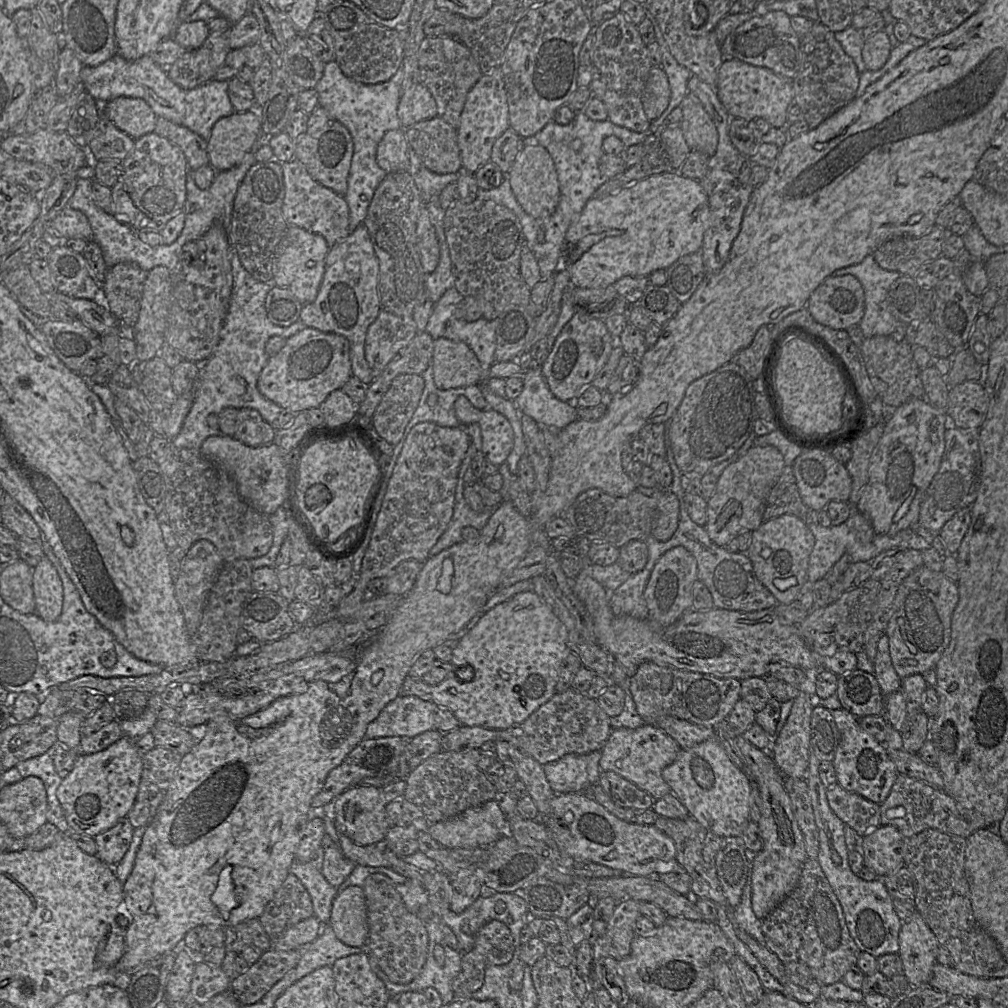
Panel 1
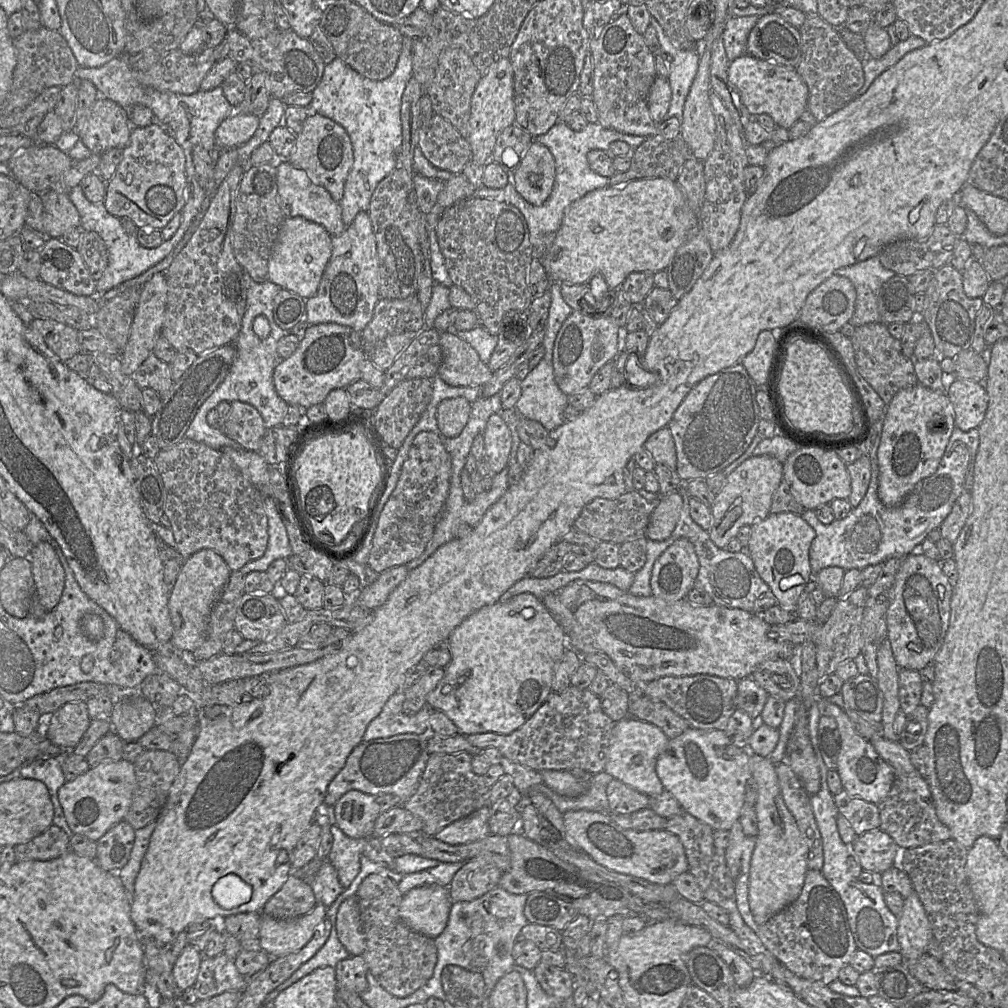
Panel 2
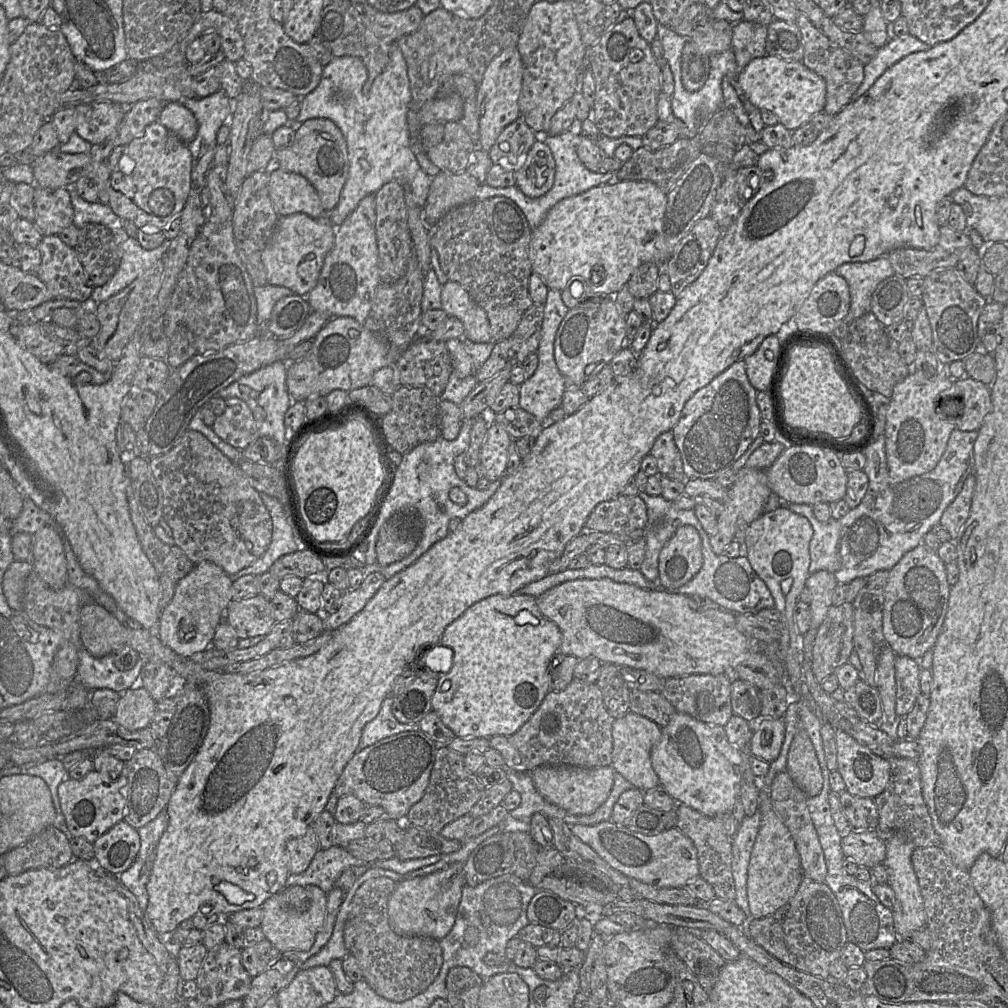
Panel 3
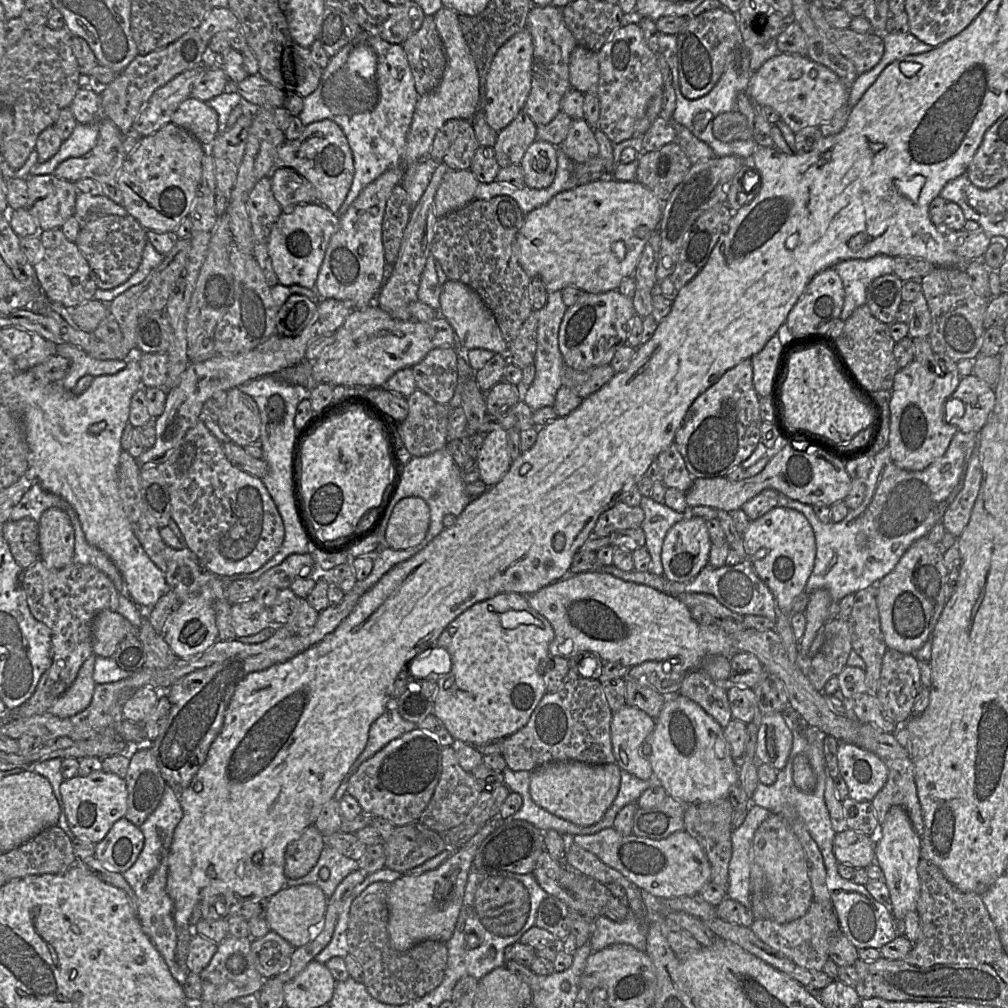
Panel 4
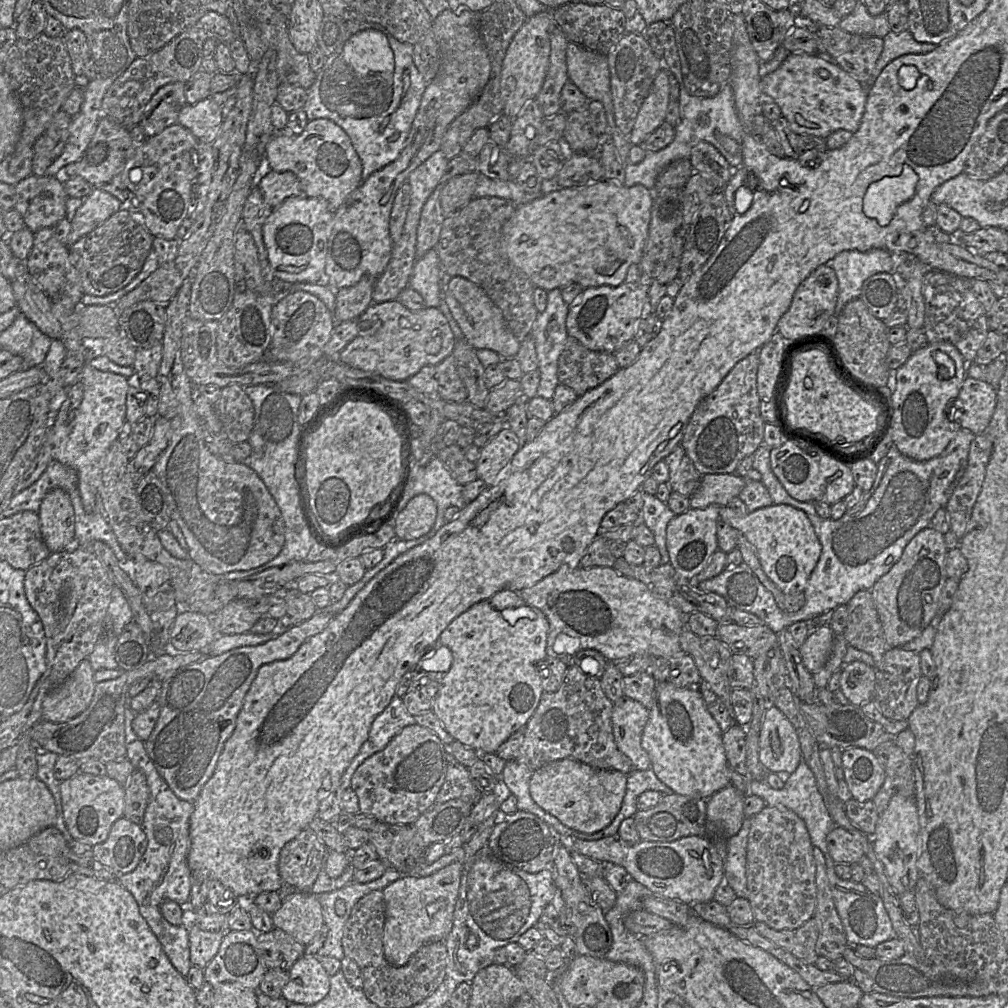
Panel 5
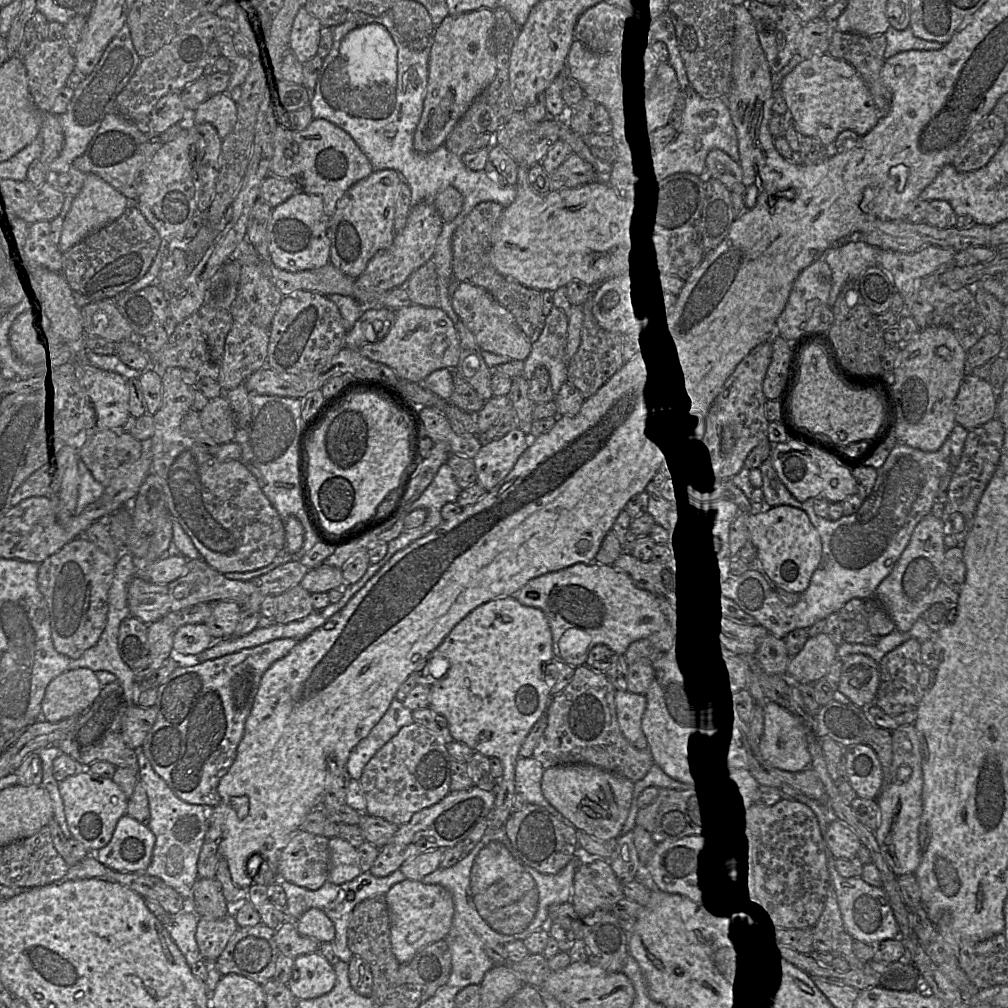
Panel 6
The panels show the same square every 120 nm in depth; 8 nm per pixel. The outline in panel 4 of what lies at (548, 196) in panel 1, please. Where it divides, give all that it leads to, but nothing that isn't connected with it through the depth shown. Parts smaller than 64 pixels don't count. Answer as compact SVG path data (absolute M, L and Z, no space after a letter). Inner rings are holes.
M535 140L526 150L520 164L525 184L529 188L544 189L554 180L557 169L557 147Z

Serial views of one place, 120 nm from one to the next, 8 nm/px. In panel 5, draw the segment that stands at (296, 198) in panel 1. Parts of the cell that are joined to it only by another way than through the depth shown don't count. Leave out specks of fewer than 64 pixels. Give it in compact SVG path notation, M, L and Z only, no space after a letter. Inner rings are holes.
M269 170L259 178L259 189L265 201L276 208L290 197L301 196L300 182L293 172L275 172Z

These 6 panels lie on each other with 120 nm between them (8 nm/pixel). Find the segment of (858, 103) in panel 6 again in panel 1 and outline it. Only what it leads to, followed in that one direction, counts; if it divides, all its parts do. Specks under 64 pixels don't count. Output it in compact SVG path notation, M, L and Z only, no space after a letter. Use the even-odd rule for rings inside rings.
M736 58L722 62L716 93L732 118L755 120L761 117L774 127L782 127L788 122L787 109L794 102L793 80L766 67L754 66Z

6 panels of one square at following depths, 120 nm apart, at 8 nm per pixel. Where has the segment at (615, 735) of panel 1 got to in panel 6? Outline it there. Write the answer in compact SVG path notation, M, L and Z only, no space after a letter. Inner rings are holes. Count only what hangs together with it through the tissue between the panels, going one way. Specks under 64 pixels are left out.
M616 690L615 706L617 721L624 737L637 749L647 749L648 742L641 727L646 696L627 690Z

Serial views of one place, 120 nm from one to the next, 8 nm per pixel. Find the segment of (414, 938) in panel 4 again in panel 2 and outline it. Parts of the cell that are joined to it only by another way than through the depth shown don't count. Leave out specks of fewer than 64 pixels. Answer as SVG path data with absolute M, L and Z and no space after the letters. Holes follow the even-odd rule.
M417 887L403 896L400 916L412 930L434 939L445 929L452 904L448 887Z

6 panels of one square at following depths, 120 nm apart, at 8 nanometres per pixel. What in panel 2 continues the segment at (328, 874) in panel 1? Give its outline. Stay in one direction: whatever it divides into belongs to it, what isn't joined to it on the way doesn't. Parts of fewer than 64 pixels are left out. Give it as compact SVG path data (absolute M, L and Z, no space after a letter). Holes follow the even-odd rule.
M337 824L330 827L333 845L328 861L335 867L343 888L348 888L360 871L360 858L368 838L350 838Z

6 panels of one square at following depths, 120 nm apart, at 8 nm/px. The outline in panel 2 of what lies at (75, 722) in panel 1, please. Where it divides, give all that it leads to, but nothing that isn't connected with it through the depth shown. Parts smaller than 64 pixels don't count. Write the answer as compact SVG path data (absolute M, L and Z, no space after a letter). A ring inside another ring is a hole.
M69 702L45 719L47 738L66 751L80 742L91 722L86 702ZM121 759L91 767L84 774L66 781L58 791L58 798L66 821L74 834L97 842L111 828L125 820L135 793L134 763Z

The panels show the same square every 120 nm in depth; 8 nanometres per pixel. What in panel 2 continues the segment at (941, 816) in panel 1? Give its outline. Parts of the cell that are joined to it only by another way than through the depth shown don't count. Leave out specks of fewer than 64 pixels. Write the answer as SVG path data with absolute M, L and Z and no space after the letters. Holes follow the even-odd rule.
M917 771L897 774L887 796L877 804L879 828L886 832L900 849L909 849L932 842L950 840L950 830L937 818L926 780Z

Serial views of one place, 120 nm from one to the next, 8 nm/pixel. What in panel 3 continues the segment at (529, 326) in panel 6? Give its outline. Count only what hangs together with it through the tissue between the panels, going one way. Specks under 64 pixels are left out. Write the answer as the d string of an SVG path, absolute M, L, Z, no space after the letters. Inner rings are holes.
M505 196L484 200L474 199L447 212L434 225L428 227L427 234L431 248L438 253L440 267L445 276L450 281L459 283L486 311L493 341L510 338L525 311L533 305L529 295L529 281L532 274L529 246L532 229L521 208Z

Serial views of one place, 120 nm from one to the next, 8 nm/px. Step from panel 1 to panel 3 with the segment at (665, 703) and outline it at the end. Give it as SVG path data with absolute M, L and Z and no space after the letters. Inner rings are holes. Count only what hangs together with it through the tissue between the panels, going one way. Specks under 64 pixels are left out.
M692 674L667 679L661 694L677 712L685 713L710 725L725 726L733 716L731 707L732 674Z

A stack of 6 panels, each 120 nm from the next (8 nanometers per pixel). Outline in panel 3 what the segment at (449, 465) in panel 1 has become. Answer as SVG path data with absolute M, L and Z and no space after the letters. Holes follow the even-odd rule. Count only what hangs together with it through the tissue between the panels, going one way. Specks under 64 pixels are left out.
M399 509L382 525L376 542L381 567L406 558L422 536L423 521L415 509Z

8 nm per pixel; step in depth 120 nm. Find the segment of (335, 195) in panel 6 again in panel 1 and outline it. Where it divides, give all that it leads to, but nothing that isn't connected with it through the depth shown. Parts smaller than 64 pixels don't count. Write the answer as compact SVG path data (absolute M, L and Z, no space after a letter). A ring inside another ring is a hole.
M318 106L309 115L305 134L295 144L294 158L306 167L315 181L344 196L348 187L353 147L353 140L348 129L335 120L324 108Z

